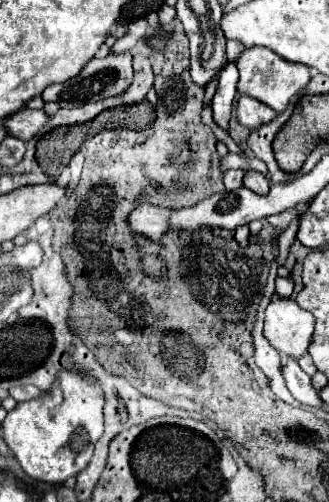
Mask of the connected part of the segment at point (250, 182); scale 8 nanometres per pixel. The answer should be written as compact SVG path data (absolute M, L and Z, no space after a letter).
M246 170L244 174L244 186L256 194L266 194L268 192L268 180L264 174L256 172L256 170Z

